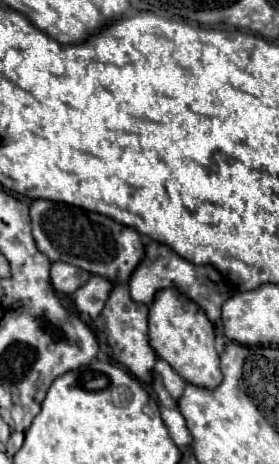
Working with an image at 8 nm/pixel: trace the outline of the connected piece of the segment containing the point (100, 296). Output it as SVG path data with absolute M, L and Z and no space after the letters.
M92 276L84 286L80 286L74 294L70 294L70 304L90 318L96 318L102 312L102 306L110 294L112 284L106 278Z

